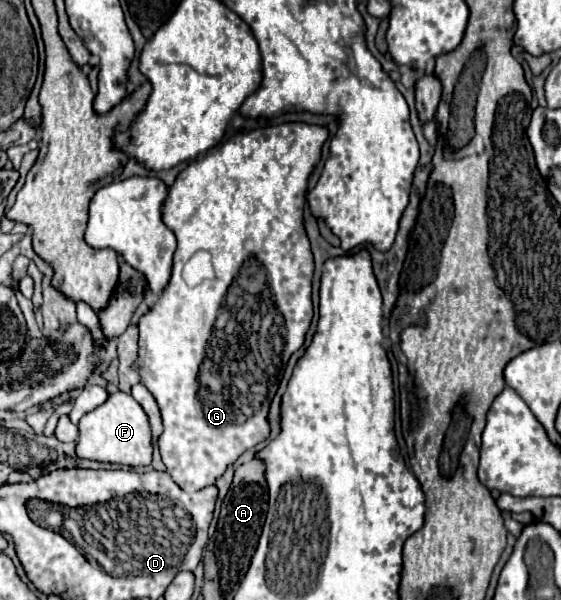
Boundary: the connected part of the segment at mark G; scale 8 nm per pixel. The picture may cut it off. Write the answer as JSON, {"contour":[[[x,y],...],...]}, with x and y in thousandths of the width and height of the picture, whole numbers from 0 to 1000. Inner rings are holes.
{"contour":[[[506,205],[506,208],[492,208],[492,212],[446,218],[446,222],[435,222],[435,225],[417,225],[414,232],[406,232],[392,245],[392,252],[371,255],[360,265],[353,265],[349,272],[339,272],[332,282],[324,282],[321,292],[314,295],[310,308],[299,315],[299,328],[289,338],[289,368],[314,392],[317,412],[314,412],[314,422],[310,422],[310,452],[307,452],[307,465],[303,465],[299,478],[289,485],[289,492],[282,495],[278,508],[271,512],[271,518],[264,518],[264,525],[257,525],[250,532],[250,538],[246,538],[246,548],[250,548],[246,615],[250,615],[253,638],[275,658],[275,665],[282,668],[282,678],[289,685],[292,718],[282,728],[282,745],[285,745],[289,768],[296,775],[296,785],[310,798],[310,805],[321,815],[328,815],[328,818],[353,818],[360,812],[385,808],[385,802],[399,792],[399,785],[410,775],[417,775],[421,765],[439,748],[449,748],[453,742],[474,735],[478,725],[481,725],[478,685],[481,685],[485,662],[496,652],[496,642],[499,642],[499,632],[503,632],[503,622],[506,622],[506,612],[510,612],[513,598],[520,595],[520,588],[528,588],[542,575],[545,552],[553,548],[553,538],[556,538],[556,528],[560,528],[560,508],[556,508],[556,495],[553,495],[556,492],[560,435],[556,435],[556,418],[553,418],[549,395],[542,388],[538,362],[542,362],[542,332],[545,332],[549,295],[553,295],[560,275],[570,265],[570,248],[574,248],[581,232],[585,232],[585,218],[578,212],[545,208],[545,205]],[[357,415],[367,415],[367,418],[378,422],[381,448],[385,448],[385,468],[378,472],[378,478],[349,478],[346,482],[346,478],[335,478],[328,472],[324,445]]]}

